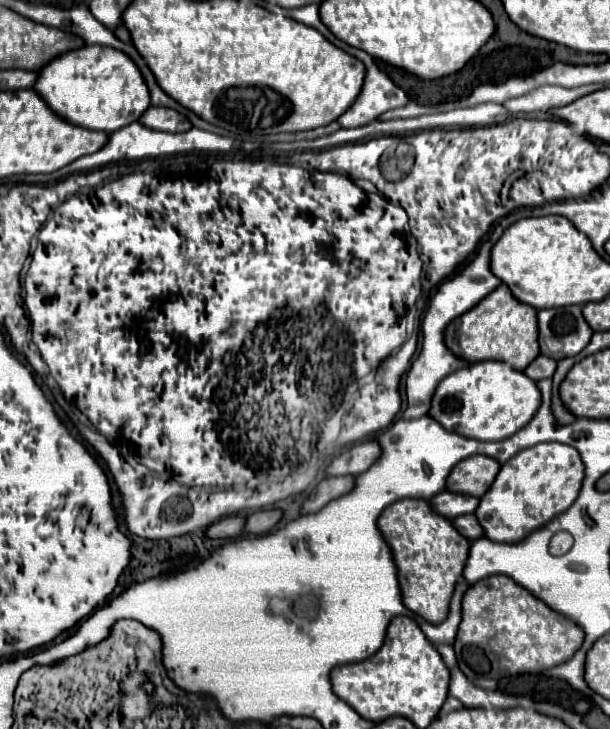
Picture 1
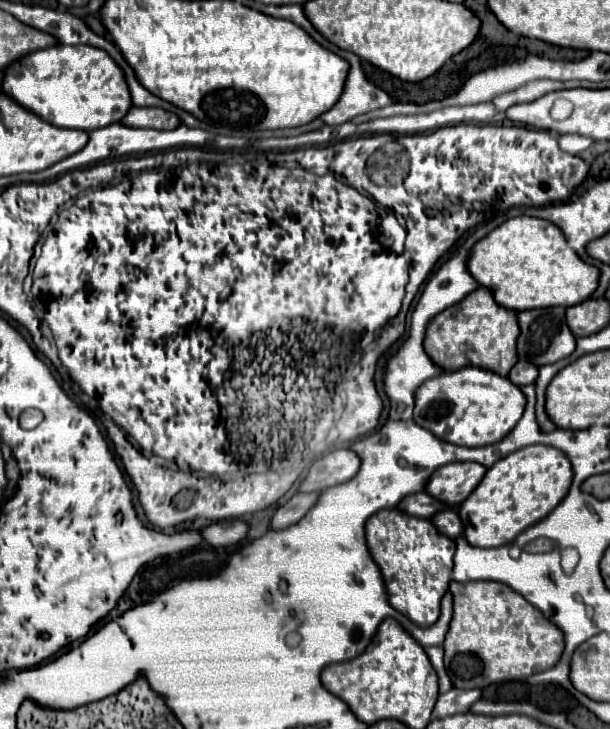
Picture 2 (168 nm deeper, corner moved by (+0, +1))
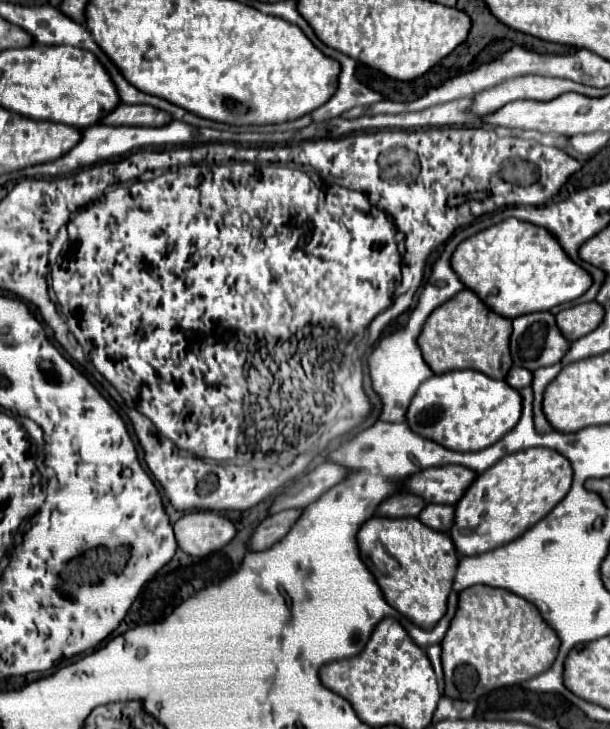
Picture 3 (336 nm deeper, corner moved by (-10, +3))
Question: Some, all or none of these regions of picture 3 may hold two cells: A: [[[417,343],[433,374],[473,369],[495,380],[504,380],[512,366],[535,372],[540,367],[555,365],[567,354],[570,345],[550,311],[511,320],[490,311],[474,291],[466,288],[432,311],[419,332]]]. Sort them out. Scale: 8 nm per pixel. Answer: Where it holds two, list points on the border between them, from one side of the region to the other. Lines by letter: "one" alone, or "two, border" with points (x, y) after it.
A: two, border (512, 320), (508, 338), (509, 356), (512, 365)

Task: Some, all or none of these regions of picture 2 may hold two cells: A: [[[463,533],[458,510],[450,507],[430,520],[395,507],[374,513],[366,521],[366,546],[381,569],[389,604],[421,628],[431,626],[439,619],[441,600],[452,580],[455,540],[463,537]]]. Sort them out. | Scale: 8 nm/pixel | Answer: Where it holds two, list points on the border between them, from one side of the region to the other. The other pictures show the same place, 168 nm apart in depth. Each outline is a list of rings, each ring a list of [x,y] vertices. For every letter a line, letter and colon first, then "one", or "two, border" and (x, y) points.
A: two, border (430, 520), (439, 531), (454, 540)

